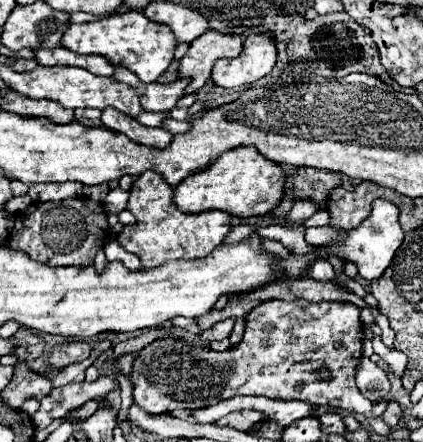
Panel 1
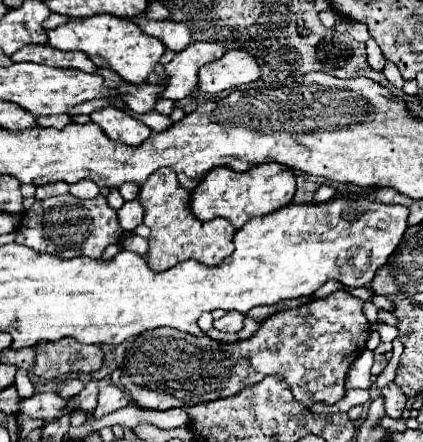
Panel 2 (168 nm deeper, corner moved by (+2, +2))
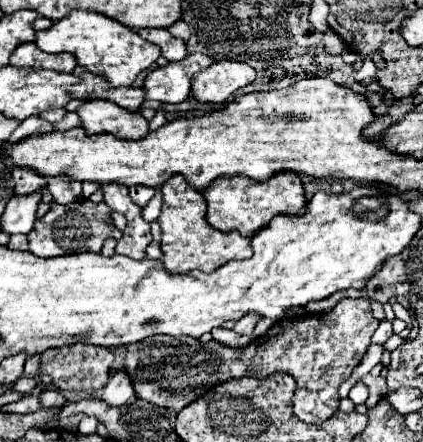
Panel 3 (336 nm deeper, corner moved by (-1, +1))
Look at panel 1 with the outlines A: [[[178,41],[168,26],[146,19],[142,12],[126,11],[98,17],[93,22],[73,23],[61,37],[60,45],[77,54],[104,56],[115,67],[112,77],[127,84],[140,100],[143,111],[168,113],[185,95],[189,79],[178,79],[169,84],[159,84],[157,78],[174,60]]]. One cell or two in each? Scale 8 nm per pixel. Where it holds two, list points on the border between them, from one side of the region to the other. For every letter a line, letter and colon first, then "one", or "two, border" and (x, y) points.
A: two, border (115, 67), (121, 65), (129, 69), (146, 83), (156, 81)

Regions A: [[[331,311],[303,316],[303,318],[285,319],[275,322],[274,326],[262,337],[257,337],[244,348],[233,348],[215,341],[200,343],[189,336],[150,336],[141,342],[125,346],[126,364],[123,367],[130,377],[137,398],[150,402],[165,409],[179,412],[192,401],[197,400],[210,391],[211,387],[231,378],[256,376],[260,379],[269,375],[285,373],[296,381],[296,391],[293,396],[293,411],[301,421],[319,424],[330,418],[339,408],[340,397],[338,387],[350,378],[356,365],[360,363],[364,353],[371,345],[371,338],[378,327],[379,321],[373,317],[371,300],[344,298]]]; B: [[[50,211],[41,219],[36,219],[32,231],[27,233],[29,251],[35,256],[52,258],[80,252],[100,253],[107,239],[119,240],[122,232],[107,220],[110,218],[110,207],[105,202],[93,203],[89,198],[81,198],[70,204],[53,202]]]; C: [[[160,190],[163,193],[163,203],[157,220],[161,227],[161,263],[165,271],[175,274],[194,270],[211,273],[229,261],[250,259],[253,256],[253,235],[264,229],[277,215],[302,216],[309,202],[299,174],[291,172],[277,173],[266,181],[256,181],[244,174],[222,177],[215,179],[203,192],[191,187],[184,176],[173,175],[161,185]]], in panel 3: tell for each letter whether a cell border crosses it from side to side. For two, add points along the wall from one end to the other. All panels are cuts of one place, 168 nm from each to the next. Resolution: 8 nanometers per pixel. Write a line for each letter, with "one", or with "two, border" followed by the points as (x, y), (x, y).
A: one
B: one
C: two, border (203, 192), (206, 202), (205, 220), (211, 226), (225, 232), (237, 230), (250, 238)

